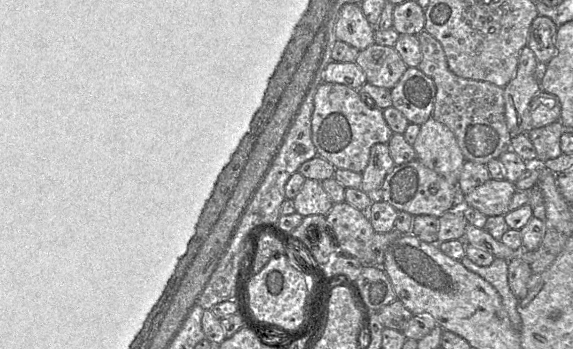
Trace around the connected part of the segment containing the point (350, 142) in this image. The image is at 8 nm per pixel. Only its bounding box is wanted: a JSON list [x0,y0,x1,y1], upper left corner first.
[311,82,393,173]

